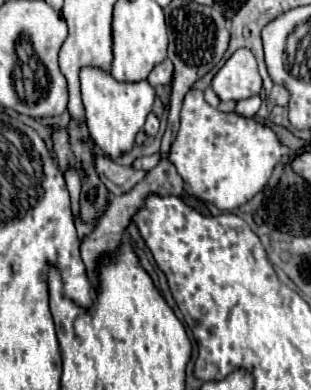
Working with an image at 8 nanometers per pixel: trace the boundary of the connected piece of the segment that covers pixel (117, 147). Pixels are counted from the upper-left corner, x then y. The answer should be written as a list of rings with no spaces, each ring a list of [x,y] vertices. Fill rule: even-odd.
[[[82,68],[80,84],[86,108],[86,124],[94,144],[98,144],[102,152],[112,160],[130,152],[136,144],[136,134],[142,130],[146,116],[152,112],[154,88],[148,82],[116,82],[108,72],[102,72],[100,68]]]

